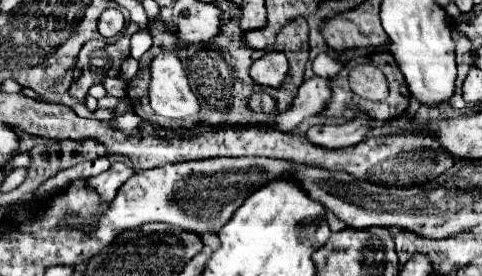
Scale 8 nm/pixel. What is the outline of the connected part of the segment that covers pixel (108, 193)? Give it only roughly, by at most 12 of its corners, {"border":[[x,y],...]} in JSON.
{"border":[[127,159],[115,161],[107,171],[91,177],[93,189],[101,191],[103,205],[117,189],[135,175]]}

